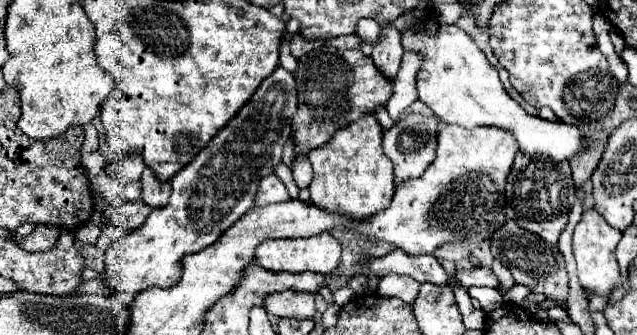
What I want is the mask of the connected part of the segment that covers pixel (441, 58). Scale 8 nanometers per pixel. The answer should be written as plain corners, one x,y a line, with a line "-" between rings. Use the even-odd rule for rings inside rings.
440,24
432,36
428,36
424,28
414,28
414,52
422,56
422,66
416,74
416,88
428,90
428,108
432,108
446,124
458,124
464,128
500,128
516,136
524,154
546,154
556,162
570,160
574,154
582,152
582,138
576,126
548,122
526,114
524,108
502,88
498,70
490,66
484,52
480,52
474,40
458,26

